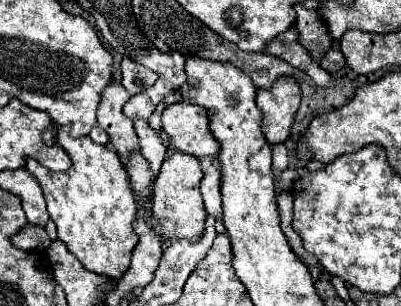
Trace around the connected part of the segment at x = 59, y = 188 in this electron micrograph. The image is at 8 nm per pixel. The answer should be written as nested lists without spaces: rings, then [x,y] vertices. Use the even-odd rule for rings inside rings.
[[[60,127],[56,143],[74,161],[68,171],[50,171],[36,159],[26,159],[26,169],[44,191],[50,219],[58,229],[58,239],[66,243],[68,251],[76,255],[88,271],[120,279],[128,271],[132,251],[138,243],[138,235],[132,229],[136,221],[136,201],[128,173],[110,147],[96,145],[90,137],[86,137],[86,141],[74,139],[68,127]]]

